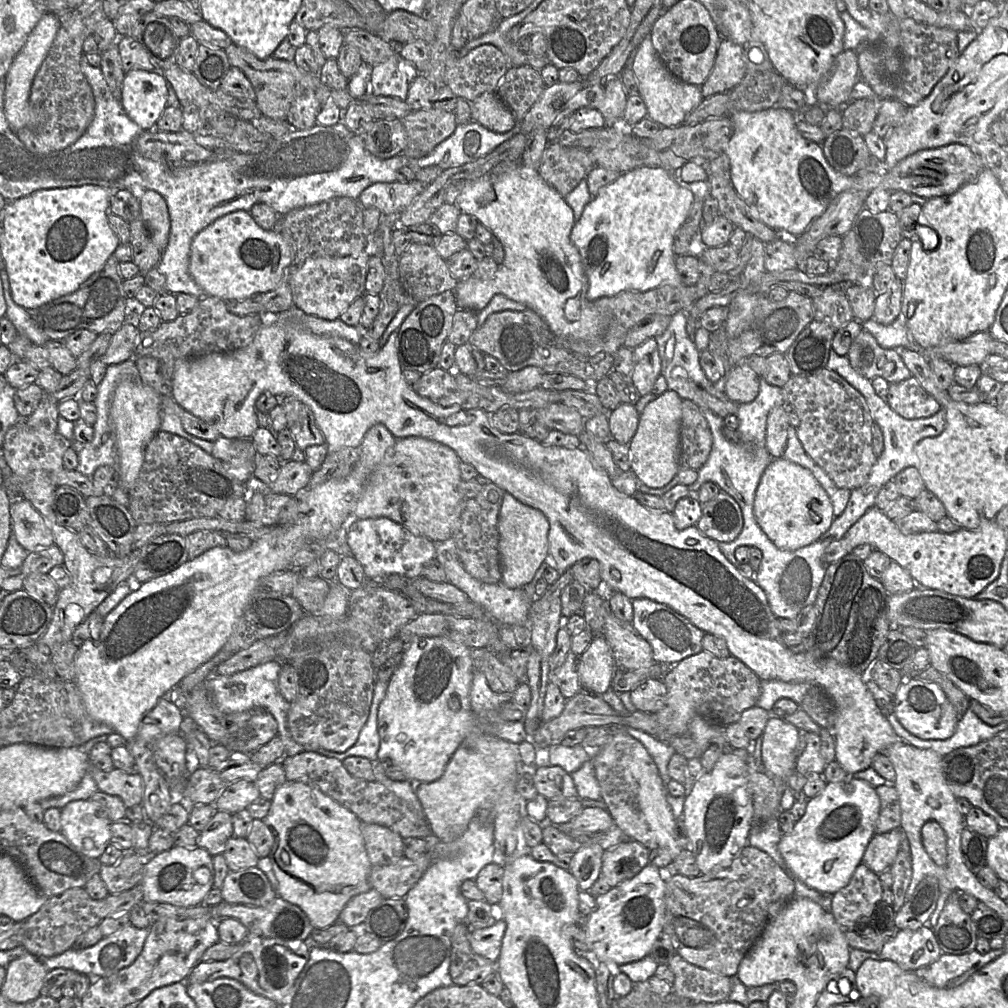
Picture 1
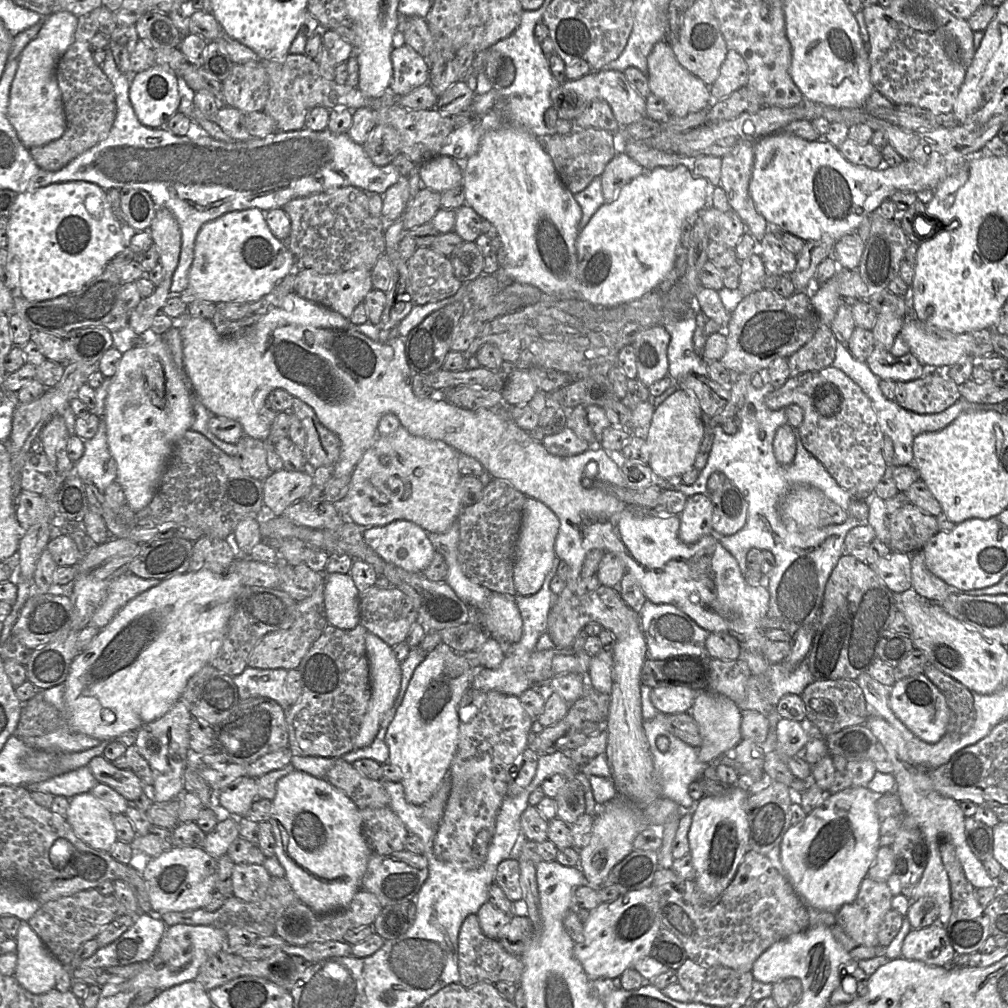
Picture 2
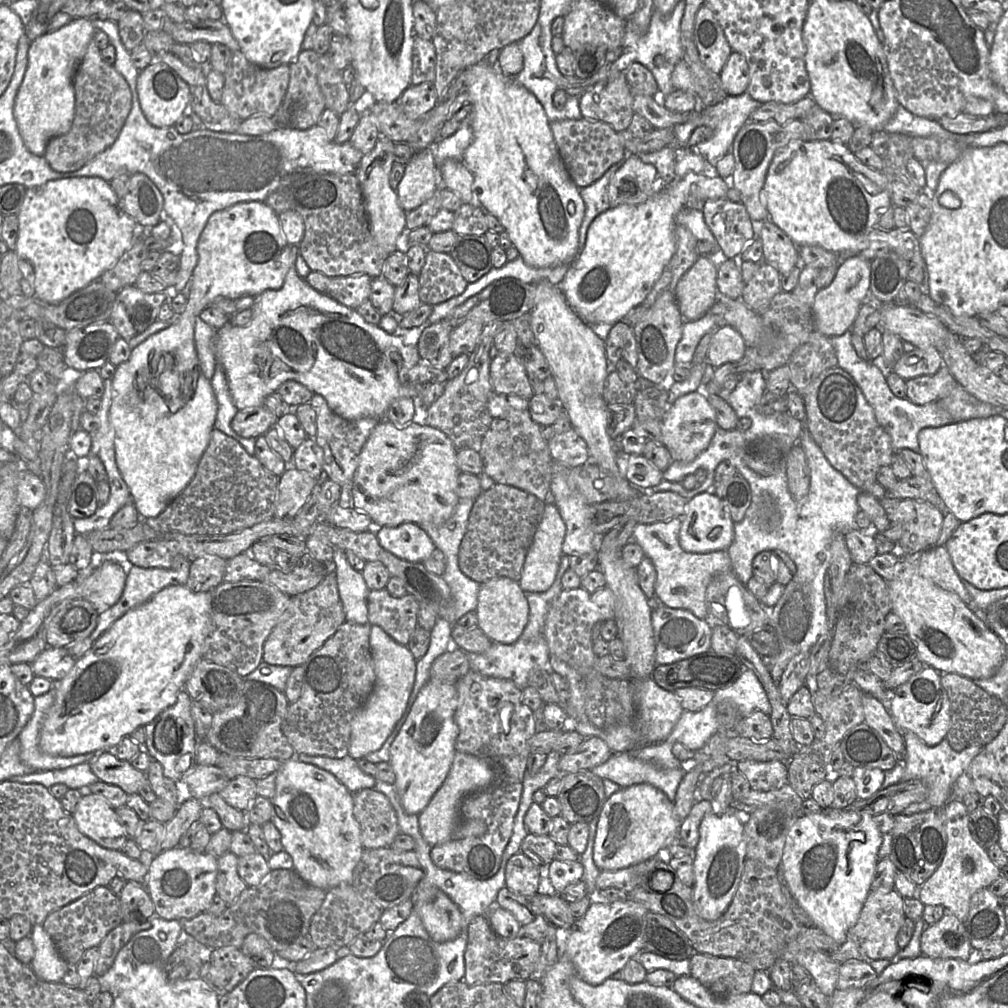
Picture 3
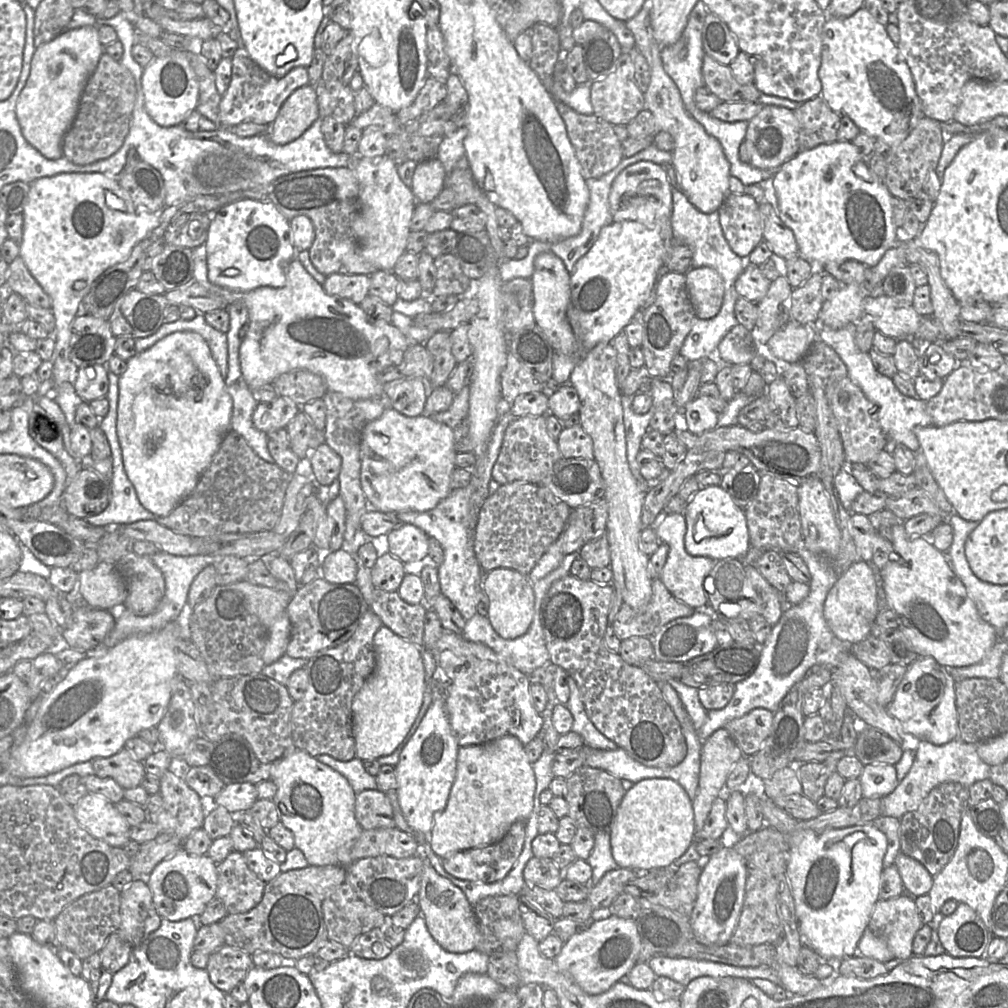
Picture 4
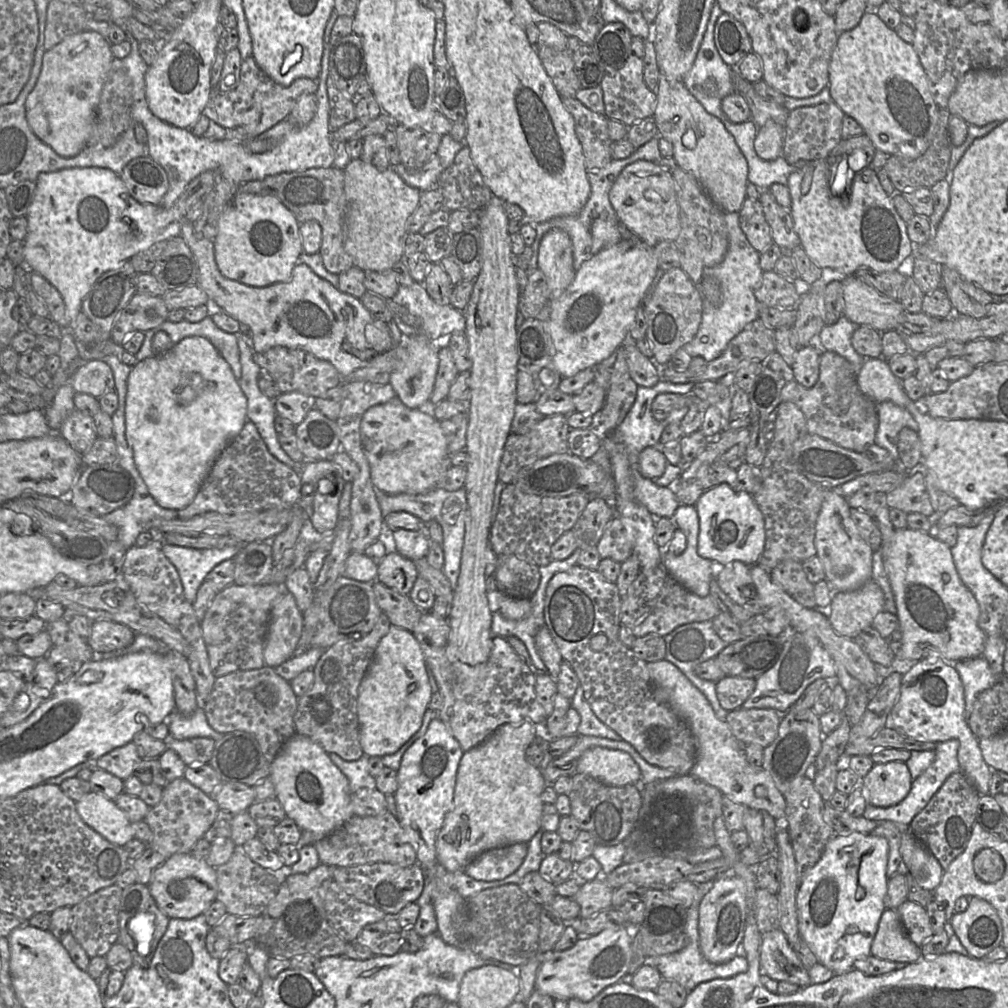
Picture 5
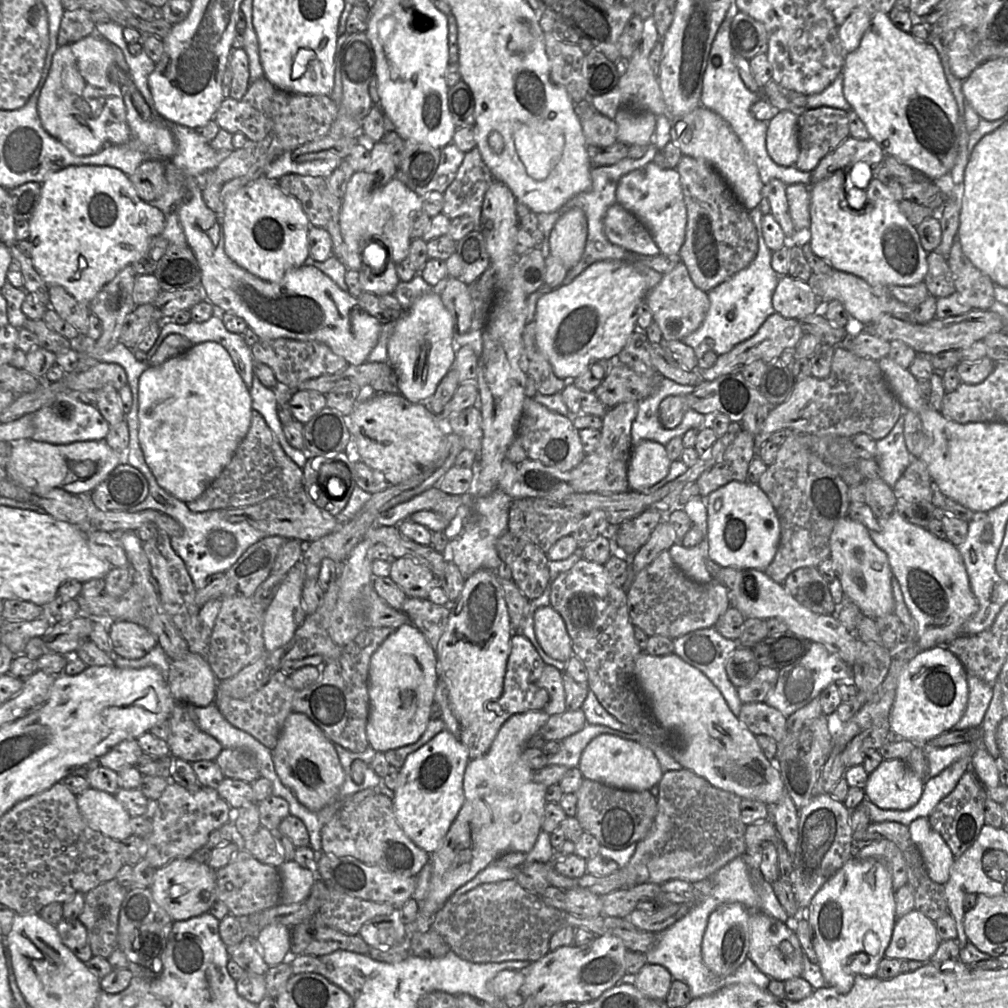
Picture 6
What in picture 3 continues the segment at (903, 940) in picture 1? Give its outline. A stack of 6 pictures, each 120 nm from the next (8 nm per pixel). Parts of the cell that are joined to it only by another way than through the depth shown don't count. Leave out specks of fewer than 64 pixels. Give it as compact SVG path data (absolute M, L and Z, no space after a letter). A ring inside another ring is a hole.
M945 908L941 919L923 930L920 950L930 958L967 960L973 947L963 921Z

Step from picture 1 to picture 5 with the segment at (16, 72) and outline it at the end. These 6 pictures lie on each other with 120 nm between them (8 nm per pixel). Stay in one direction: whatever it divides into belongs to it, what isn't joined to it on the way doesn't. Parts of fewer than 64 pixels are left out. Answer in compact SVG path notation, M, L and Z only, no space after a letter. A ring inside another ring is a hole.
M91 30L68 36L45 51L40 75L25 102L26 119L32 132L59 156L71 158L87 147L95 110L113 59L111 44Z

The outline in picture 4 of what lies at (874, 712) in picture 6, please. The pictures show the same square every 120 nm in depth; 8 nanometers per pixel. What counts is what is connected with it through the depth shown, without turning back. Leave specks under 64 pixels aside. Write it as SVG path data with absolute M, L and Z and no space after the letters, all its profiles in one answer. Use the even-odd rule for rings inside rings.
M903 525L892 526L893 553L881 570L888 608L899 617L899 628L910 641L914 651L922 657L932 657L946 668L966 667L979 663L998 641L997 632L978 613L974 602L951 568L948 558L936 549L928 536L908 534Z

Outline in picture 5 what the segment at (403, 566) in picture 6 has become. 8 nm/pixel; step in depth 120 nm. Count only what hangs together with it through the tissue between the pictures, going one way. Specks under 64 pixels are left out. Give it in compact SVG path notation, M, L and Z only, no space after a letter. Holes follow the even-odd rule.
M390 552L378 564L376 581L400 594L409 595L418 576L414 561L398 552Z

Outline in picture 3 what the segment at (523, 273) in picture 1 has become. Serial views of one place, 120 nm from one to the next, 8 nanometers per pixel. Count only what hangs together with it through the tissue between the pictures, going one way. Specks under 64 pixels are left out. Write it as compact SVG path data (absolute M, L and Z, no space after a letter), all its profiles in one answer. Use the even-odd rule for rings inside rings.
M479 62L467 68L467 87L472 100L470 113L472 126L472 140L466 148L462 162L473 175L472 193L479 201L480 207L488 214L495 216L504 226L513 246L519 251L520 257L526 264L538 267L552 267L564 263L571 263L579 253L579 229L585 215L585 203L580 195L580 189L571 179L554 141L550 122L543 106L528 89L519 84L515 78L505 76L497 63L493 66L489 62Z

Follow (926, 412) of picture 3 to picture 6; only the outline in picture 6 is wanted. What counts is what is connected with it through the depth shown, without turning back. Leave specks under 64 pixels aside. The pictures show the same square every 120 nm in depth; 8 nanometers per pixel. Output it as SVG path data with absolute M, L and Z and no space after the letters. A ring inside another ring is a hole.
M902 415L901 418L896 422L896 424L894 425L894 427L892 428L892 430L889 432L889 434L887 434L884 438L880 439L880 440L876 440L876 460L880 469L880 477L885 481L885 483L890 486L891 488L895 485L895 483L899 480L899 478L902 476L904 470L907 468L907 466L912 462L913 459L919 459L919 458L914 458L907 450L906 444L905 444L905 439L904 439L904 416Z

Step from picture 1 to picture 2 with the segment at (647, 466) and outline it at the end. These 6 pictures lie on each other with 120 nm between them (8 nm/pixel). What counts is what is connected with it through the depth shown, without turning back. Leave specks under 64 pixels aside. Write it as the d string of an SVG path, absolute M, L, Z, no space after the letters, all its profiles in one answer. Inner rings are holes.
M678 389L657 406L645 439L650 451L648 465L656 478L667 480L673 476L681 476L690 470L699 453L704 431L705 415L692 392Z

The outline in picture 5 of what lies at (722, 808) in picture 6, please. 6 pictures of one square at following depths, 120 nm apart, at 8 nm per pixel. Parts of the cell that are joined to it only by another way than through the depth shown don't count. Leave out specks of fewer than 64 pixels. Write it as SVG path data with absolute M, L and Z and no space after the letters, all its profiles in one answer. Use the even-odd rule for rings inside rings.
M697 779L695 784L695 792L663 795L659 794L653 800L650 815L647 818L641 818L638 821L638 826L625 839L623 844L626 846L626 852L623 857L623 862L634 863L640 862L648 858L660 856L664 849L691 849L692 854L696 851L705 850L716 846L714 833L714 822L718 817L722 817L722 804L724 795L715 787L710 786L704 781Z

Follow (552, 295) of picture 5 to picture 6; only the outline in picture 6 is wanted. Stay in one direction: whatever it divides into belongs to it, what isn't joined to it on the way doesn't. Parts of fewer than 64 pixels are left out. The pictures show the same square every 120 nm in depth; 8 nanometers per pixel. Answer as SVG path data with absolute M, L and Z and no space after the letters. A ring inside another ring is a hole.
M578 207L565 212L556 221L549 237L550 255L571 269L580 260L586 245L588 225L585 212Z

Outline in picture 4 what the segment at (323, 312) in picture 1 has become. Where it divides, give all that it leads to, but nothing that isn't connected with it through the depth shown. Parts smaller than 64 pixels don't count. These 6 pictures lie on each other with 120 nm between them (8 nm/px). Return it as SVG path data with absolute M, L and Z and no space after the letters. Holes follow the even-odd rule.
M331 274L322 284L326 293L351 300L355 304L368 295L370 276L365 274Z

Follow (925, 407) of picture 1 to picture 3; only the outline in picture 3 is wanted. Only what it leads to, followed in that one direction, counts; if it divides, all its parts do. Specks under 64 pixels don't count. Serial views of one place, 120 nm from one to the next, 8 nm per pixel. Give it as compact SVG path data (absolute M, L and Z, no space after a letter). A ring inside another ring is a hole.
M942 366L933 375L906 380L906 398L916 405L936 402L948 396L956 385L948 368Z

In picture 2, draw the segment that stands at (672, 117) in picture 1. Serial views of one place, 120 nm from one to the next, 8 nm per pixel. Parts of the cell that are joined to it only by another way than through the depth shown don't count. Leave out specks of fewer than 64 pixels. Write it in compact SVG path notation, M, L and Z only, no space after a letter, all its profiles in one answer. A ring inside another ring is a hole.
M660 41L654 45L648 56L647 63L647 77L651 94L663 100L670 117L682 118L691 113L709 108L709 86L680 65L667 41Z

